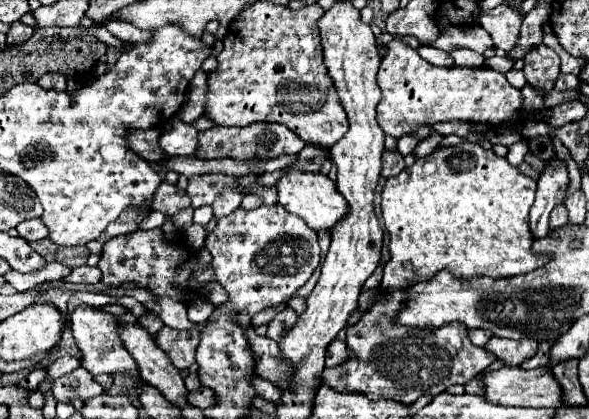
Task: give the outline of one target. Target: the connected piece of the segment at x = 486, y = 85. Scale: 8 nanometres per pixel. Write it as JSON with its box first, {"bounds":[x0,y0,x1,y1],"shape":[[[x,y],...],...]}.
{"bounds":[377,39,521,139],"shape":[[[393,39],[389,43],[389,53],[383,57],[377,83],[381,87],[381,101],[377,105],[377,121],[385,135],[391,135],[395,139],[401,139],[403,135],[413,135],[423,125],[433,125],[439,121],[467,121],[475,123],[481,121],[485,125],[501,125],[507,121],[507,117],[513,117],[519,113],[521,97],[515,87],[509,85],[503,73],[497,73],[487,67],[477,69],[461,69],[461,67],[435,67],[427,61],[423,61],[415,49],[411,49],[407,43]]]}

